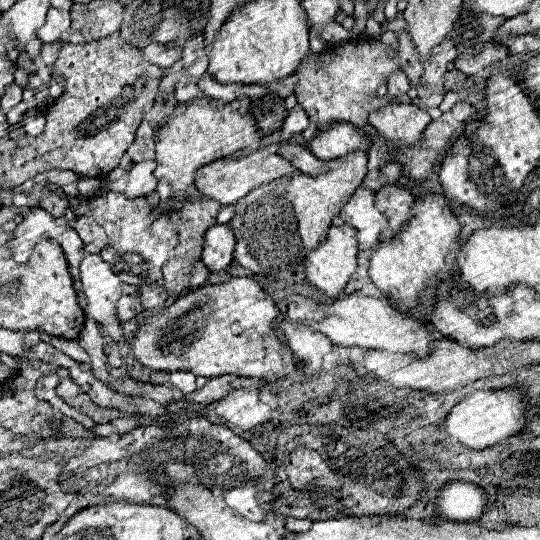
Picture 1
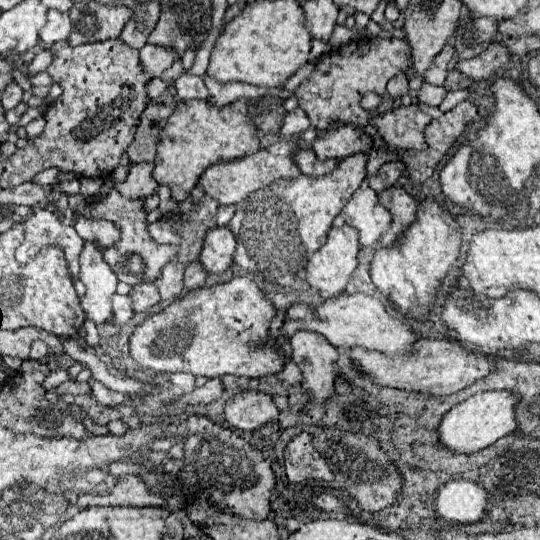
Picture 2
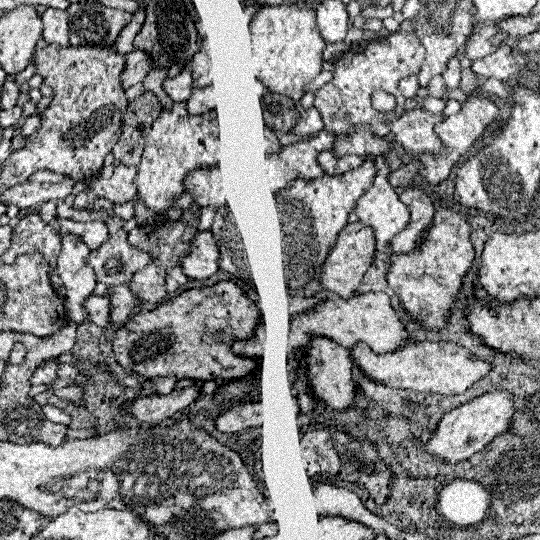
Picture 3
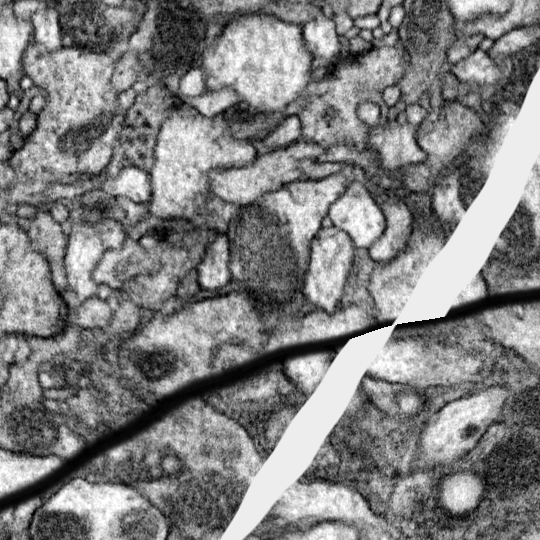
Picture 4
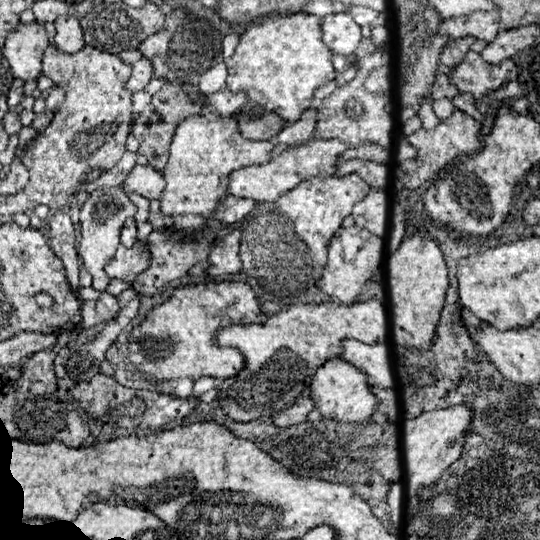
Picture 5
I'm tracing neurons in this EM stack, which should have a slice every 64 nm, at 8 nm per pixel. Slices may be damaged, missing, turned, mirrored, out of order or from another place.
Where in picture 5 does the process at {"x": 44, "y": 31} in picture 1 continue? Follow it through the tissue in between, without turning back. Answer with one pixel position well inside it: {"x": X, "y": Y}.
{"x": 69, "y": 39}

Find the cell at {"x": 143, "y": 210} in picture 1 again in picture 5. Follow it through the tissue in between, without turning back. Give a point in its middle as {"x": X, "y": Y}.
{"x": 128, "y": 263}

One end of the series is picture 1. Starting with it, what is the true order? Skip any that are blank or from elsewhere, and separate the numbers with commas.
1, 2, 3, 4, 5

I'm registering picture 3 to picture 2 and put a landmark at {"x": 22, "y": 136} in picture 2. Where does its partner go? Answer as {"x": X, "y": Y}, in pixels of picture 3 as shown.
{"x": 16, "y": 137}

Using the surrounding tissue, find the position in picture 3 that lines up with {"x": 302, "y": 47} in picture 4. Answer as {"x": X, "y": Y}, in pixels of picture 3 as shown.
{"x": 315, "y": 36}

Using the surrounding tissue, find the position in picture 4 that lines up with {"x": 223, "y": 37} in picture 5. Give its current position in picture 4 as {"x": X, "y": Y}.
{"x": 202, "y": 39}

